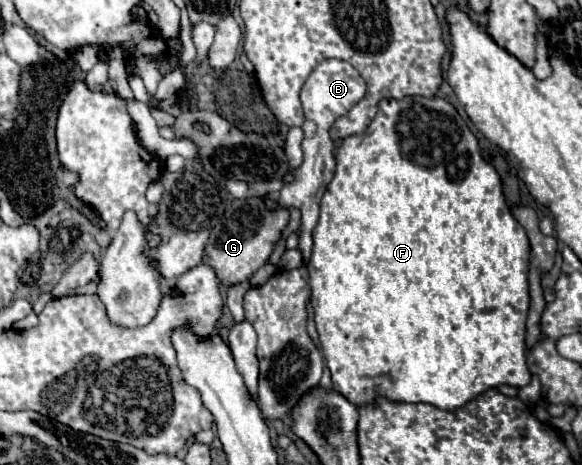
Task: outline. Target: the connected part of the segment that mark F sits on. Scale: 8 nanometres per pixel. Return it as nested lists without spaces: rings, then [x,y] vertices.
[[[404,97],[404,99],[382,99],[378,103],[378,113],[372,119],[370,127],[360,133],[360,135],[350,135],[342,141],[342,145],[336,149],[336,171],[332,181],[328,183],[322,201],[320,201],[320,219],[312,231],[312,239],[314,239],[314,247],[312,247],[312,255],[308,261],[308,283],[312,289],[312,307],[314,307],[314,319],[316,319],[316,329],[320,335],[320,343],[324,349],[324,357],[326,357],[326,365],[332,371],[332,381],[334,381],[334,389],[338,393],[342,393],[346,399],[350,399],[350,403],[354,405],[364,405],[370,403],[374,399],[374,395],[382,395],[390,401],[404,401],[404,403],[430,403],[438,409],[444,411],[454,411],[458,407],[462,407],[464,403],[468,403],[470,399],[474,399],[474,395],[480,395],[482,391],[490,389],[490,387],[498,387],[498,385],[512,385],[512,387],[524,387],[530,383],[528,377],[528,365],[526,365],[526,317],[528,317],[528,307],[530,307],[530,295],[528,295],[528,267],[530,267],[530,241],[528,235],[524,231],[524,227],[510,215],[510,207],[506,205],[504,193],[502,193],[502,181],[500,175],[496,173],[496,169],[484,161],[482,153],[480,153],[480,145],[478,139],[472,135],[472,131],[468,129],[466,121],[458,115],[458,111],[442,97]]]

